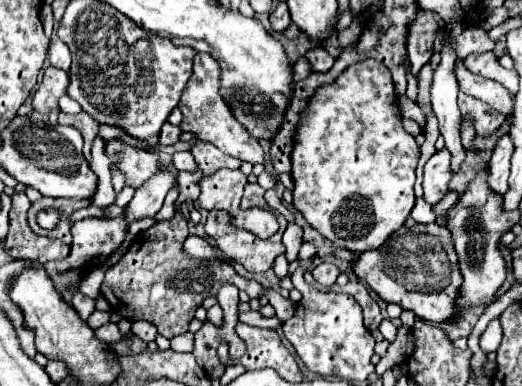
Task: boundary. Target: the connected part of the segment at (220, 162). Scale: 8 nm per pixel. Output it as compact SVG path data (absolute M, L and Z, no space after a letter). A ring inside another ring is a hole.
M198 142L198 144L194 144L194 148L190 152L196 158L198 168L202 168L204 176L212 174L214 170L220 170L220 168L240 168L240 160L222 154L210 142Z

